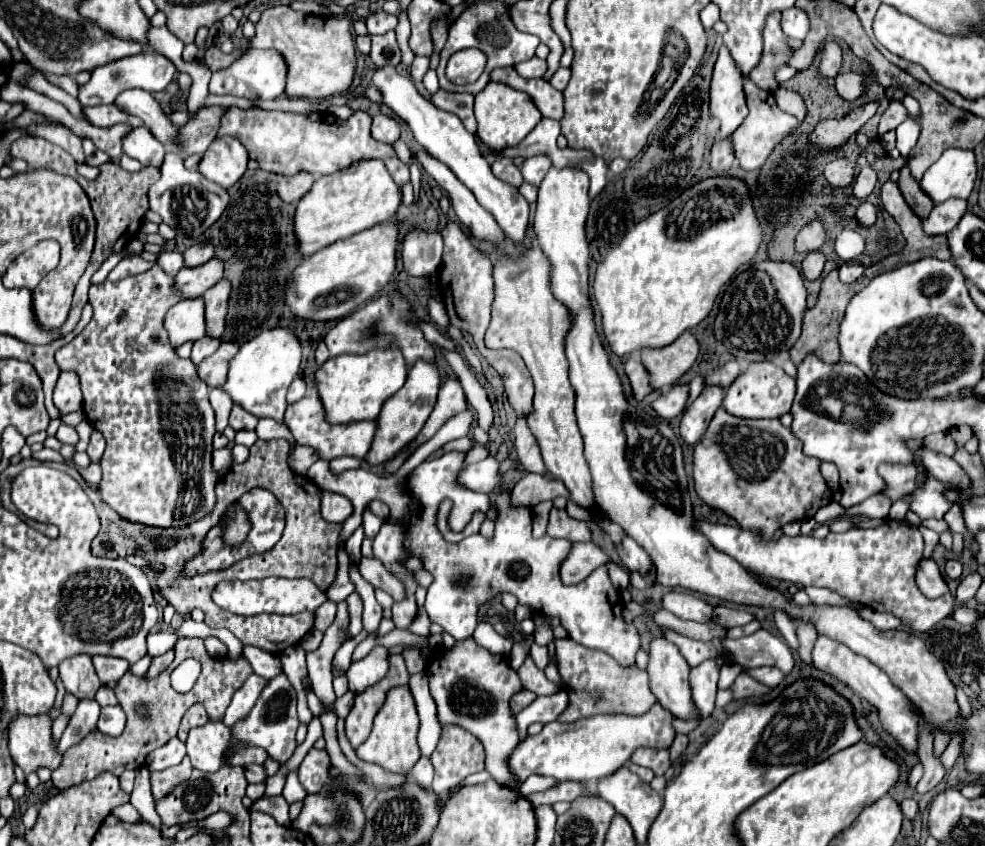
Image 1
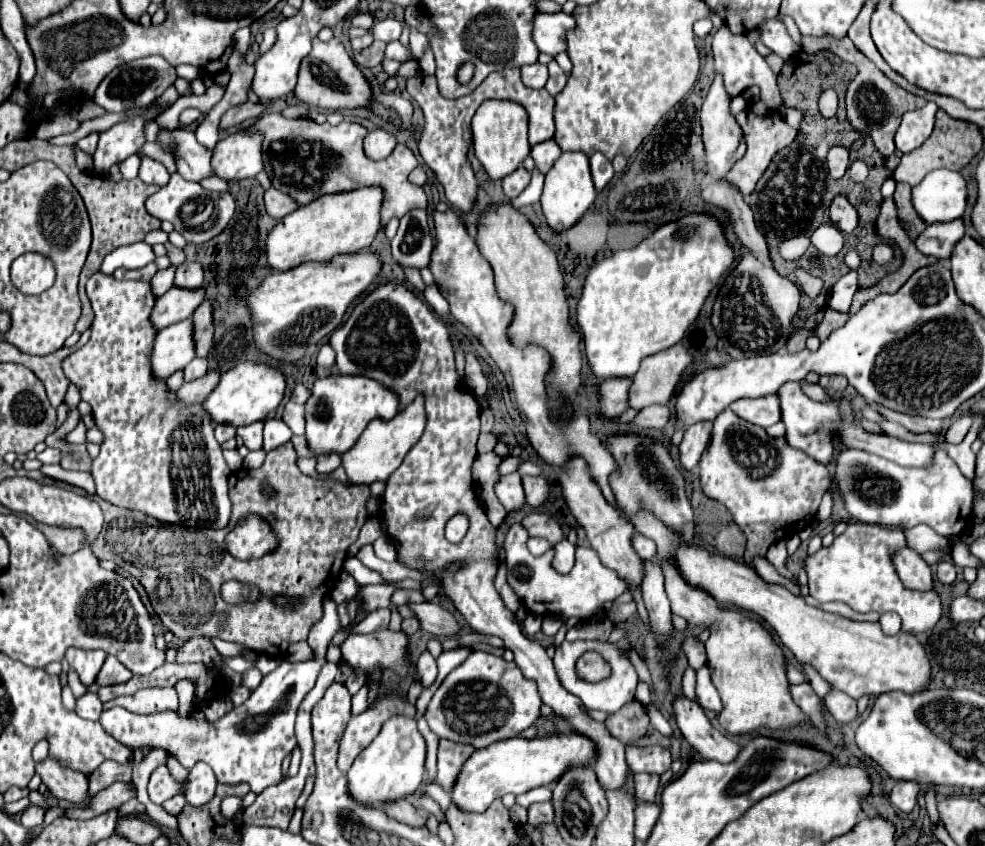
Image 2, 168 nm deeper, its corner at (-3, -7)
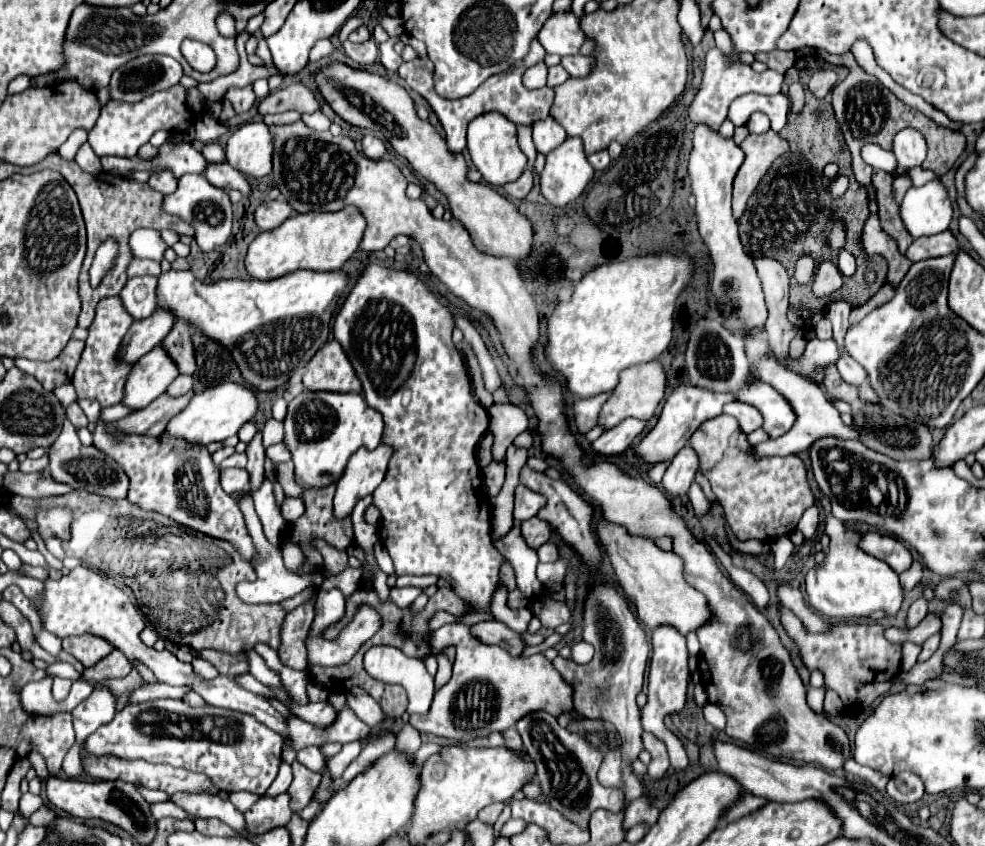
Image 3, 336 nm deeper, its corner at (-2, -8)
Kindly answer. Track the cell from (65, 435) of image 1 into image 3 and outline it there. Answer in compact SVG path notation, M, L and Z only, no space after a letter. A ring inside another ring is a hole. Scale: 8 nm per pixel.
M73 403L73 405L69 405L67 407L67 419L75 425L75 429L81 429L81 427L87 427L87 417L85 417L85 413L81 411L81 407L77 405L77 403Z

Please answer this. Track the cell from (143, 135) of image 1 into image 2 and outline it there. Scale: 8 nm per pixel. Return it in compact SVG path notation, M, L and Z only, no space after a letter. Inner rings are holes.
M142 158L138 178L140 178L142 182L146 182L146 184L166 186L168 180L170 180L170 174L168 174L168 170L166 170L160 162L156 162L156 160L152 160L152 158Z

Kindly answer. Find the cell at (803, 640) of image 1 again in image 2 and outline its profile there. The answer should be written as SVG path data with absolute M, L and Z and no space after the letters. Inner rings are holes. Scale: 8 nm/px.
M832 688L832 692L824 698L824 702L826 702L828 712L832 714L832 718L834 718L838 724L852 722L852 720L856 720L856 716L858 716L856 700L850 698L848 694L836 690L836 688Z

